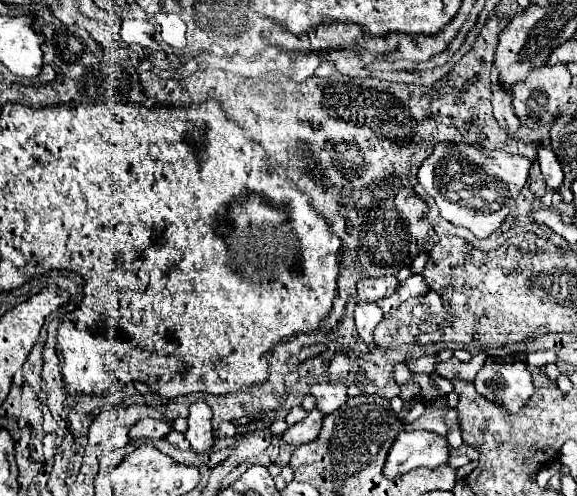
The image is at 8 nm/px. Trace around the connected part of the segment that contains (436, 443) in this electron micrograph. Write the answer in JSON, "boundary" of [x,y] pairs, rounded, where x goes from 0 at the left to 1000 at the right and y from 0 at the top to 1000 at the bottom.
{"boundary":[[[705,863],[695,875],[688,875],[688,883],[678,895],[664,940],[664,960],[692,964],[726,940],[757,944],[771,935],[775,923],[778,923],[778,907],[771,879],[740,867]]]}

